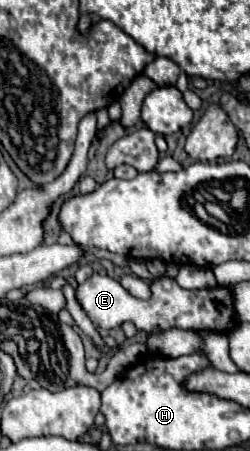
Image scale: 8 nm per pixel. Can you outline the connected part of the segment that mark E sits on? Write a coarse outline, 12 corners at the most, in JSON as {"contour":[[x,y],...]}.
{"contour":[[92,274],[76,300],[104,330],[228,332],[228,288],[184,290],[172,278],[152,298]]}

